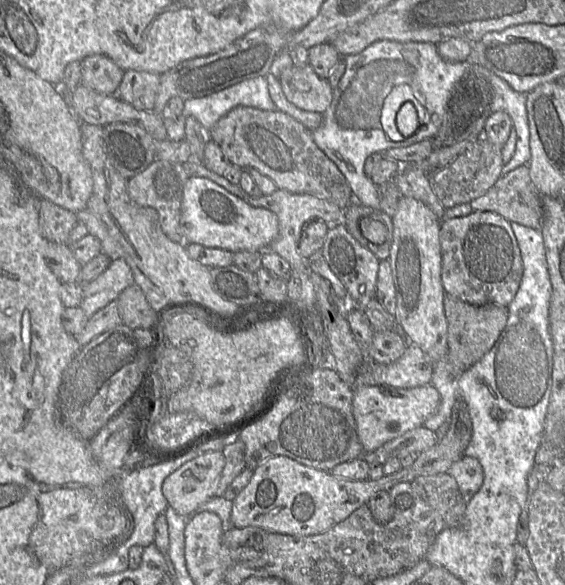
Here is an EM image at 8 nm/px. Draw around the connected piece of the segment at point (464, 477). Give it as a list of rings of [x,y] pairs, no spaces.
[[[464,455],[447,471],[457,482],[458,488],[467,502],[479,491],[484,482],[484,471],[480,462]]]

